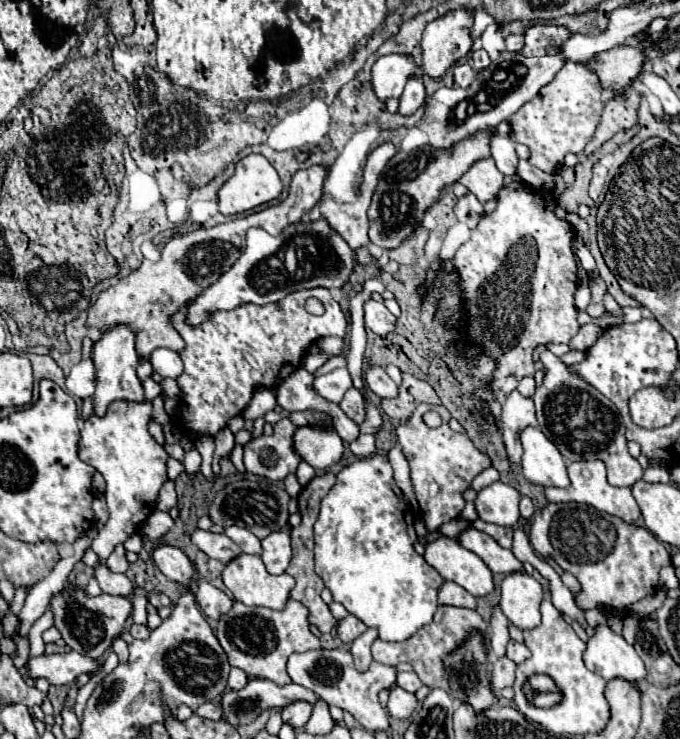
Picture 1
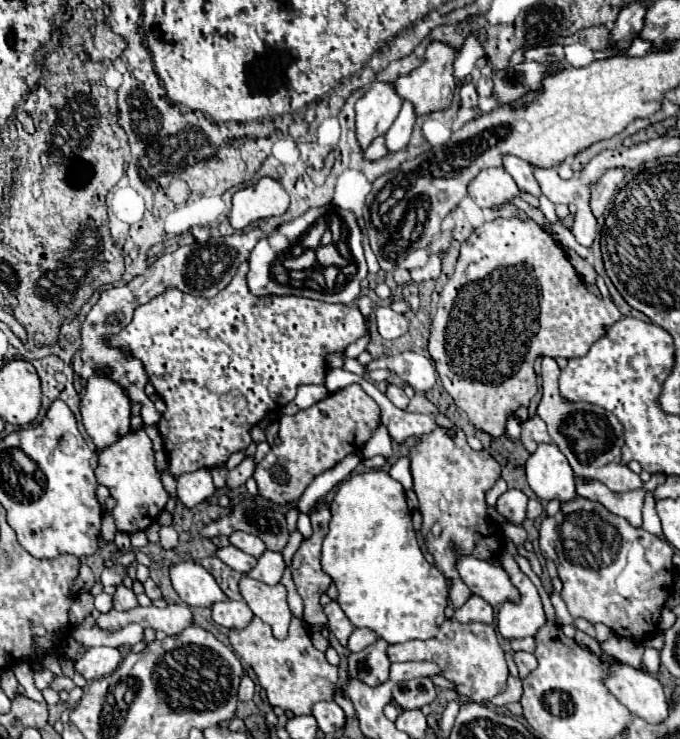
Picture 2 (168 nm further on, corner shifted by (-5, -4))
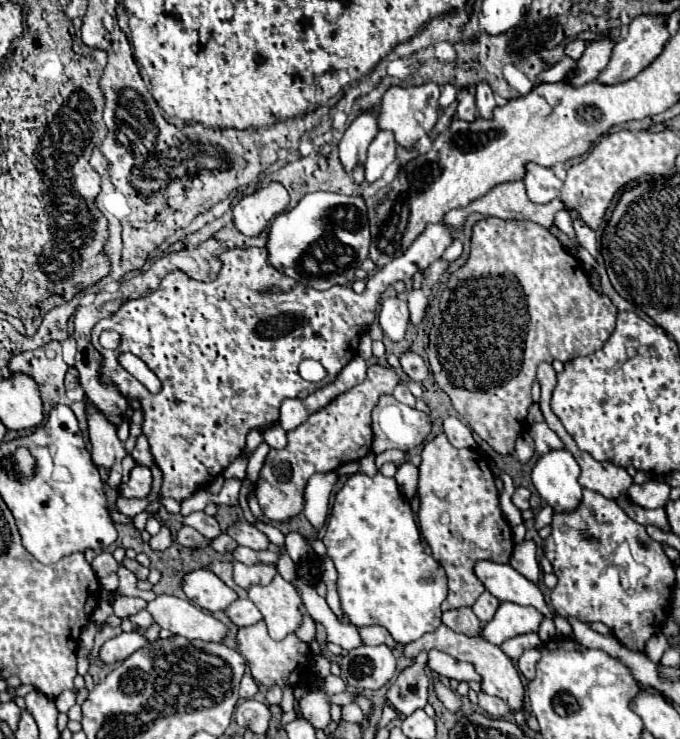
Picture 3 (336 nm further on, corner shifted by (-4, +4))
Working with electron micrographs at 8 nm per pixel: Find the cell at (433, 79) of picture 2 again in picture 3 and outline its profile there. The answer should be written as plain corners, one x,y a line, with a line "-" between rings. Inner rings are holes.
428,81
424,85
412,85
412,87
390,87
380,105
380,117
378,117
378,127
380,129
390,129
402,147
412,147
418,139
426,137
430,129
436,125
440,117
438,109
438,97
440,97
442,87
434,81

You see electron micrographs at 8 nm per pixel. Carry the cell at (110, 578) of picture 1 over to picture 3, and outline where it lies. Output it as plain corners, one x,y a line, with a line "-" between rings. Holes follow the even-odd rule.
122,595
122,597
118,597
118,599
114,601
114,615
118,615
118,617
128,617
128,615
138,613
138,611
144,609
144,607
146,607
146,601
144,601
144,599

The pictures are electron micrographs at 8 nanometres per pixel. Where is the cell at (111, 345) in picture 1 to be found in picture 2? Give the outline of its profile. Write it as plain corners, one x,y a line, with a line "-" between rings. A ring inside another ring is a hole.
95,373
87,381
87,385
85,385
83,393
81,393
79,411
81,411
83,427
85,427
85,431
89,435
89,439
93,441
93,445
97,447
97,451
103,451
103,447
111,447
111,443
115,443
115,439
121,439
129,431
131,401
123,393
123,389
115,381
111,381
105,373

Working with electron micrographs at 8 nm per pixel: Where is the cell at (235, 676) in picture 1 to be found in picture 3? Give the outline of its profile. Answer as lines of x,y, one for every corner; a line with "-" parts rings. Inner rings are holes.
246,671
244,677
242,677
242,685
240,685
240,697
242,699
252,699
256,693
258,693
258,685
252,679
252,675

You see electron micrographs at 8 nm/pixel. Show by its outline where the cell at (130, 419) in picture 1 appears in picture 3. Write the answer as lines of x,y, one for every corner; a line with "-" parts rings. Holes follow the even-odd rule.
136,465
130,471
128,483
120,487
120,495
126,499
144,499
152,491
152,473
144,465

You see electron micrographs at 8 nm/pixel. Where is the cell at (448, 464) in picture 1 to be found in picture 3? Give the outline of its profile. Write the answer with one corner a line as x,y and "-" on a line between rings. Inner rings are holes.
444,433
436,435
422,449
422,463
418,467
420,511
418,523
426,543
432,547
434,559
448,575
448,597
442,609
472,607
484,585
476,579
472,567
480,559
508,563
514,541
512,529
502,515
498,491
494,487
494,473
490,463
476,449
456,449

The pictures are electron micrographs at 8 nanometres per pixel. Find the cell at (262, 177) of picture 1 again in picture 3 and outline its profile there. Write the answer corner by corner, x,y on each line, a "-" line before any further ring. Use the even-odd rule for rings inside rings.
272,181
270,185
250,195
244,195
238,201
238,205
234,207
234,225
240,233
254,237
266,229
272,217
276,217
286,209
288,201
290,197
284,185

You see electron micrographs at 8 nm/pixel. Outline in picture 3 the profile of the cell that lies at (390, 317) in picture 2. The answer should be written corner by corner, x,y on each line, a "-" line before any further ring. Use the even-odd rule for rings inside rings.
390,297
382,301
380,315
378,315
380,327
392,341
402,341
410,323
408,303
400,297

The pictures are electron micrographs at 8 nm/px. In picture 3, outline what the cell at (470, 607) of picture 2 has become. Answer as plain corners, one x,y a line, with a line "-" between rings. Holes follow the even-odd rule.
484,591
484,593
478,597
478,601
472,605
472,611
474,611
474,615
476,615
482,623
488,623
488,621
494,617
498,605
500,605
500,601
498,601
494,595
490,595
488,591

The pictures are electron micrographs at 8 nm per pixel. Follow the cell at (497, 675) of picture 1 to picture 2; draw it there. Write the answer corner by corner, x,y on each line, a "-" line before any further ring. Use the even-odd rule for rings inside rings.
509,677
509,681
507,681
507,689
501,693
501,695
497,695
497,697
493,697
493,705
497,705
497,707
505,707
507,703
513,703
513,701
519,701
521,699
521,695
523,695
523,687
521,687
521,679
515,679
515,677

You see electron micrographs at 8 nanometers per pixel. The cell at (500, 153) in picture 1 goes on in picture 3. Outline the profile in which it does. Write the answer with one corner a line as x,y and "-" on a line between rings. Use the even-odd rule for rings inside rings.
526,163
526,173
524,173
524,185
526,193
534,203
548,203
560,195
562,181
554,175
552,169
540,167
536,163

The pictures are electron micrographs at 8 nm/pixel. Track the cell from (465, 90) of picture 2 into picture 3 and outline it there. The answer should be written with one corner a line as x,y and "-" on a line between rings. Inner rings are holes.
460,89
456,117
458,119
466,119
466,121
476,119
476,101
474,101
474,95
468,89

